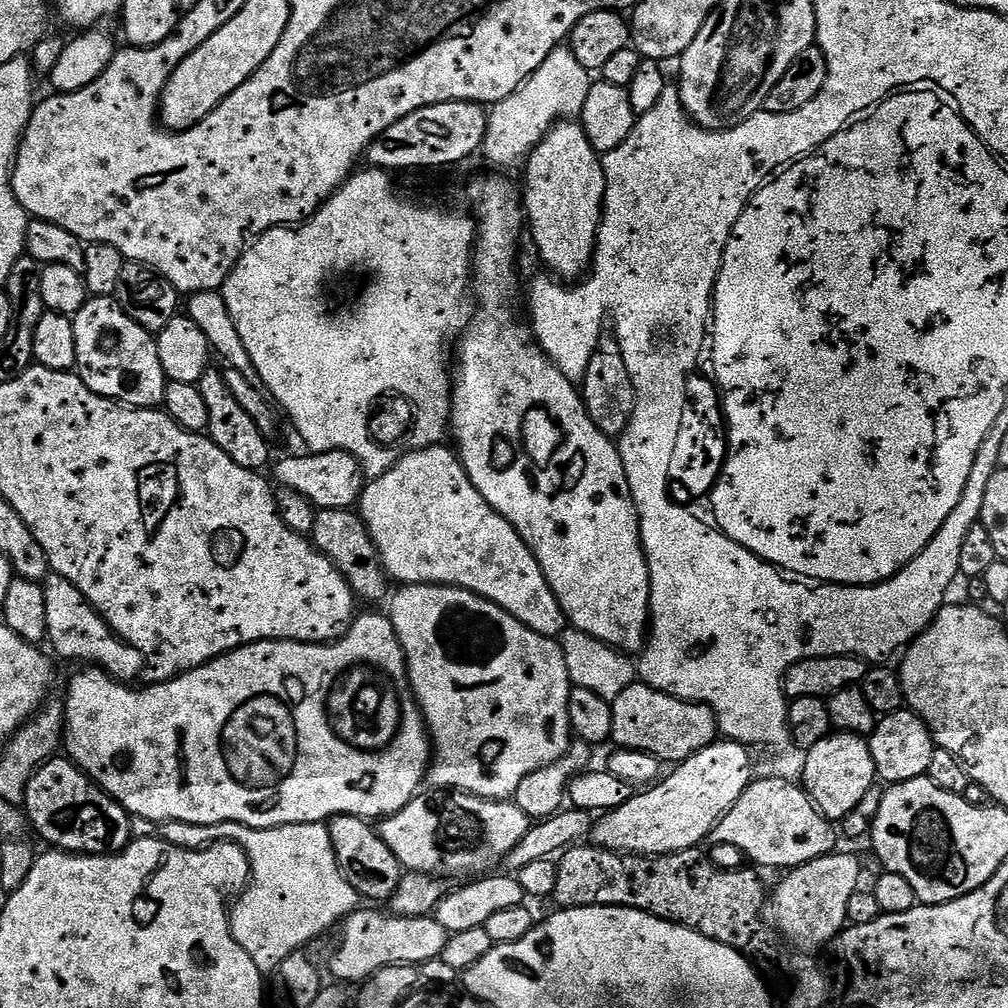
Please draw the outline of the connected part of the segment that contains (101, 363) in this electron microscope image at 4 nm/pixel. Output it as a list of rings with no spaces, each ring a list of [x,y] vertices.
[[[93,296],[72,317],[75,371],[91,392],[133,408],[159,409],[164,403],[166,377],[158,362],[156,336],[129,318],[110,296]]]

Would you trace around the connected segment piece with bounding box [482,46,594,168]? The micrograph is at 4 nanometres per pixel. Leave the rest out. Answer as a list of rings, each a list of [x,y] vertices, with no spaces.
[[[557,46],[553,52],[546,54],[546,62],[542,62],[534,74],[527,76],[510,98],[502,98],[491,105],[482,156],[500,168],[523,165],[553,124],[579,117],[582,106],[586,106],[586,94],[590,94],[594,83],[593,77],[588,76],[591,76],[589,69],[578,62],[571,47]]]

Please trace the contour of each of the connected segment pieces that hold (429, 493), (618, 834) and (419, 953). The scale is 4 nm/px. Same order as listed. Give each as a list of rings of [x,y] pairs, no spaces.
[[[451,447],[418,448],[408,450],[405,456],[401,455],[391,468],[387,468],[383,474],[369,479],[365,483],[364,490],[361,492],[358,501],[358,515],[364,521],[368,537],[372,539],[376,552],[380,555],[381,562],[384,563],[385,572],[388,573],[395,583],[397,580],[397,585],[443,584],[449,588],[465,588],[482,598],[486,598],[490,602],[494,602],[502,610],[506,610],[506,614],[518,618],[518,622],[522,622],[527,628],[534,630],[538,634],[556,638],[565,631],[566,621],[564,619],[564,612],[560,608],[560,603],[554,598],[554,594],[550,590],[550,586],[546,582],[546,578],[542,574],[542,570],[538,566],[534,554],[528,549],[526,542],[522,542],[522,538],[516,533],[514,526],[510,526],[510,522],[506,522],[506,518],[502,518],[502,514],[494,511],[486,502],[486,498],[482,498],[482,494],[478,494],[478,490],[473,486],[466,474],[463,464],[460,463],[457,453]]]
[[[724,738],[711,744],[709,748],[698,750],[698,754],[679,761],[669,776],[667,773],[655,784],[637,791],[629,800],[622,802],[622,806],[603,813],[592,825],[591,843],[597,848],[627,852],[630,856],[669,856],[675,852],[700,848],[703,840],[707,841],[711,837],[717,822],[732,809],[738,798],[742,798],[742,794],[754,779],[752,756],[748,752],[751,751],[745,745]]]
[[[364,906],[353,912],[347,920],[343,921],[339,929],[340,945],[332,956],[332,972],[338,979],[363,982],[378,970],[395,964],[423,966],[427,960],[440,959],[450,934],[435,918],[397,916],[387,911],[386,913],[375,912],[372,908],[375,907]]]

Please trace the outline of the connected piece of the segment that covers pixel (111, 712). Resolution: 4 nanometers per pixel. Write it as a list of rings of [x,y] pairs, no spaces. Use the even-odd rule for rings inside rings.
[[[364,610],[353,619],[347,632],[338,640],[327,644],[303,644],[293,640],[259,640],[257,644],[244,644],[241,648],[236,648],[233,652],[225,652],[217,660],[211,660],[209,664],[204,664],[201,668],[195,668],[189,672],[182,672],[178,676],[173,676],[170,680],[165,680],[159,684],[148,684],[141,692],[135,692],[135,687],[119,680],[113,680],[107,672],[101,672],[95,666],[85,667],[68,684],[68,705],[63,705],[62,715],[64,717],[64,731],[62,733],[62,744],[66,749],[67,759],[71,760],[76,767],[82,769],[91,780],[95,780],[98,787],[108,796],[113,796],[120,803],[129,816],[138,820],[149,820],[155,824],[169,824],[170,822],[186,822],[187,824],[201,824],[210,826],[211,824],[241,824],[247,828],[277,828],[287,824],[323,824],[332,819],[333,816],[363,816],[365,818],[383,818],[392,816],[398,810],[402,810],[421,791],[420,783],[425,783],[428,774],[428,765],[432,759],[432,746],[428,729],[424,726],[424,715],[420,712],[420,705],[416,703],[416,697],[412,695],[412,687],[408,685],[408,664],[404,661],[404,651],[398,642],[398,634],[394,630],[391,619],[384,616],[380,610]]]

